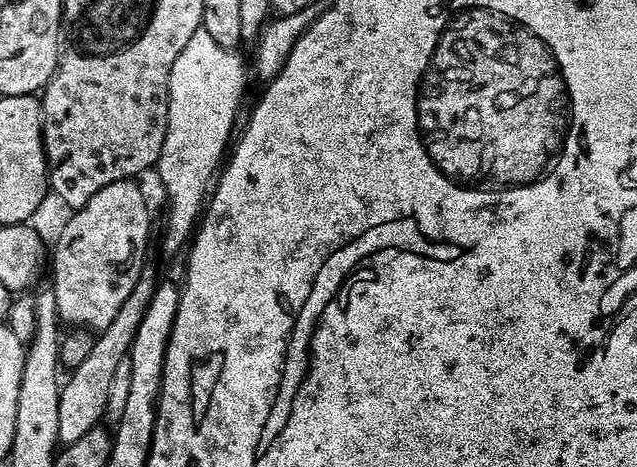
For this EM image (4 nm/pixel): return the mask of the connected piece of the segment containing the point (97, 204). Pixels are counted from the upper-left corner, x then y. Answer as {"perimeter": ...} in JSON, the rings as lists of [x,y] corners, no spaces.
{"perimeter":[[[133,179],[116,181],[103,187],[103,191],[95,191],[88,203],[72,214],[73,218],[62,227],[57,237],[57,246],[54,249],[52,246],[51,288],[55,291],[57,316],[66,326],[92,331],[105,329],[107,323],[115,319],[119,307],[123,307],[127,295],[131,295],[135,283],[139,283],[141,270],[147,265],[145,248],[149,245],[149,205],[145,202],[144,191],[135,182]]]}

